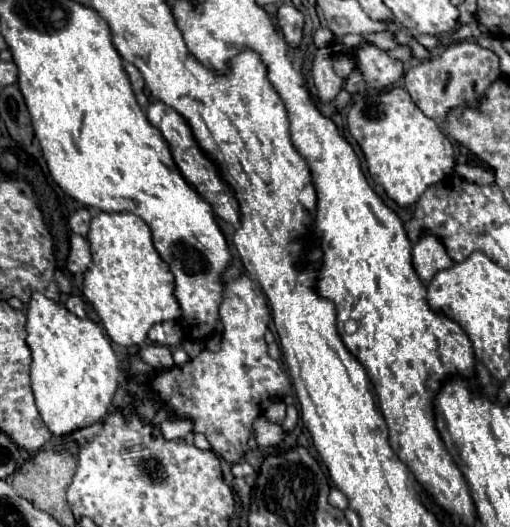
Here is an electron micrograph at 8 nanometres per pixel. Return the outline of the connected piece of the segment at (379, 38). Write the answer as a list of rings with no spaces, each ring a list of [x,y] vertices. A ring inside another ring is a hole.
[[[389,32],[369,34],[369,36],[365,36],[365,40],[373,42],[375,46],[379,46],[379,48],[383,48],[383,50],[389,50],[389,48],[395,48],[395,46],[397,46],[397,44],[395,44],[395,40],[391,38],[391,34],[389,34]]]

